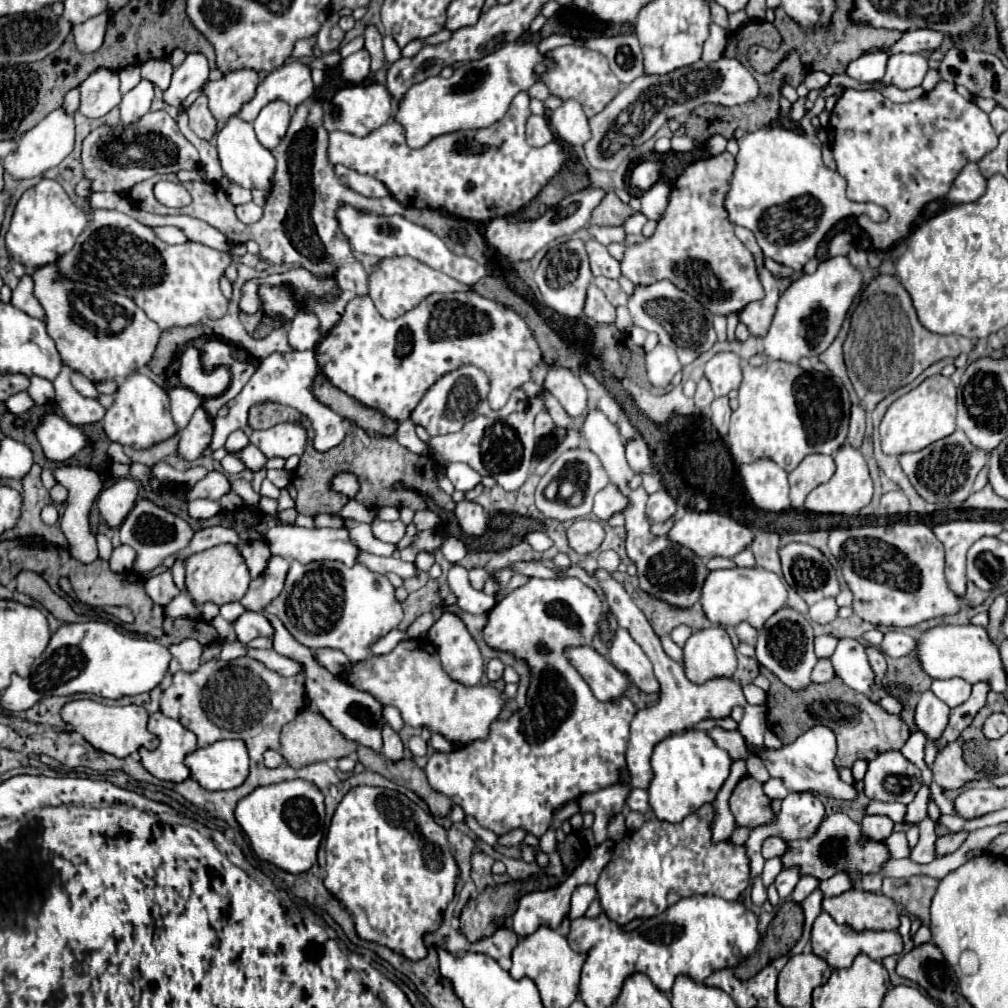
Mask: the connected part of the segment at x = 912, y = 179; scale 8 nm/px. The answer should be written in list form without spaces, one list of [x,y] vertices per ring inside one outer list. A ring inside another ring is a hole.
[[[937,83],[933,91],[925,93],[915,101],[901,105],[899,105],[899,103],[889,101],[887,97],[883,97],[877,89],[869,89],[869,91],[845,89],[845,91],[843,91],[843,95],[837,99],[835,109],[831,111],[829,131],[831,131],[831,133],[829,133],[829,143],[831,143],[831,149],[833,149],[835,161],[837,161],[837,171],[839,171],[839,173],[847,179],[847,197],[849,197],[851,201],[871,201],[871,203],[877,203],[877,205],[885,207],[885,209],[887,209],[887,213],[889,213],[889,219],[887,219],[885,223],[873,223],[873,221],[871,221],[869,217],[865,217],[865,215],[859,215],[859,217],[857,217],[859,227],[863,227],[863,229],[871,235],[873,247],[875,247],[877,251],[889,251],[889,249],[891,249],[897,241],[905,239],[905,237],[909,235],[909,231],[911,231],[911,223],[919,217],[921,209],[923,209],[929,201],[935,201],[935,199],[945,197],[945,195],[949,193],[949,189],[951,189],[951,185],[953,185],[955,177],[959,175],[959,171],[961,171],[967,163],[971,163],[971,161],[981,161],[981,157],[983,157],[983,155],[987,155],[991,149],[995,149],[995,147],[997,147],[997,135],[995,135],[995,131],[991,129],[989,115],[987,115],[987,113],[983,113],[983,111],[981,111],[981,109],[979,109],[973,101],[963,99],[963,97],[961,97],[961,95],[953,89],[953,83]]]

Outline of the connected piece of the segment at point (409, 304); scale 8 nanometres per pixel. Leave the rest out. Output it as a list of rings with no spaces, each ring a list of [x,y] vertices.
[[[391,257],[383,259],[371,273],[369,283],[369,297],[373,299],[377,311],[385,319],[397,319],[405,311],[413,309],[419,301],[423,301],[431,293],[451,293],[451,291],[469,291],[469,285],[463,285],[459,281],[453,281],[445,273],[437,273],[429,265],[413,259],[413,257]]]

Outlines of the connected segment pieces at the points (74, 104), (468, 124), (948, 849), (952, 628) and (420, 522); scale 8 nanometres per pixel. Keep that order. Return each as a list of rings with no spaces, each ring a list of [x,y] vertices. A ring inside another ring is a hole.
[[[75,87],[75,89],[71,89],[67,95],[65,95],[65,103],[63,103],[63,107],[65,107],[65,111],[67,113],[75,113],[77,109],[79,109],[79,89]]]
[[[507,43],[479,61],[463,63],[449,79],[437,75],[413,85],[397,107],[395,121],[405,127],[407,145],[413,149],[427,145],[433,137],[443,133],[489,127],[507,113],[511,99],[519,91],[527,91],[541,79],[535,73],[537,65],[553,69],[553,61],[549,61],[549,57],[541,53],[535,43]]]
[[[959,831],[959,833],[947,833],[947,835],[941,835],[941,855],[937,857],[943,857],[943,855],[949,855],[953,851],[957,851],[961,847],[961,843],[969,837],[967,831]]]
[[[937,625],[927,629],[915,645],[915,655],[923,671],[931,679],[951,679],[961,677],[969,683],[987,681],[991,691],[1003,693],[1005,691],[1005,669],[1001,665],[999,649],[989,641],[983,627],[975,625]]]
[[[423,509],[423,511],[417,511],[417,513],[415,513],[413,523],[415,523],[419,529],[433,529],[433,527],[439,523],[439,517],[437,517],[433,511]]]

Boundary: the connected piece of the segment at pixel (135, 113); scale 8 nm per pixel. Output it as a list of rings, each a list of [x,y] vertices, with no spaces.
[[[143,79],[139,85],[135,85],[129,93],[123,95],[123,101],[119,105],[121,123],[127,125],[143,117],[151,107],[151,99],[153,99],[153,83]]]

